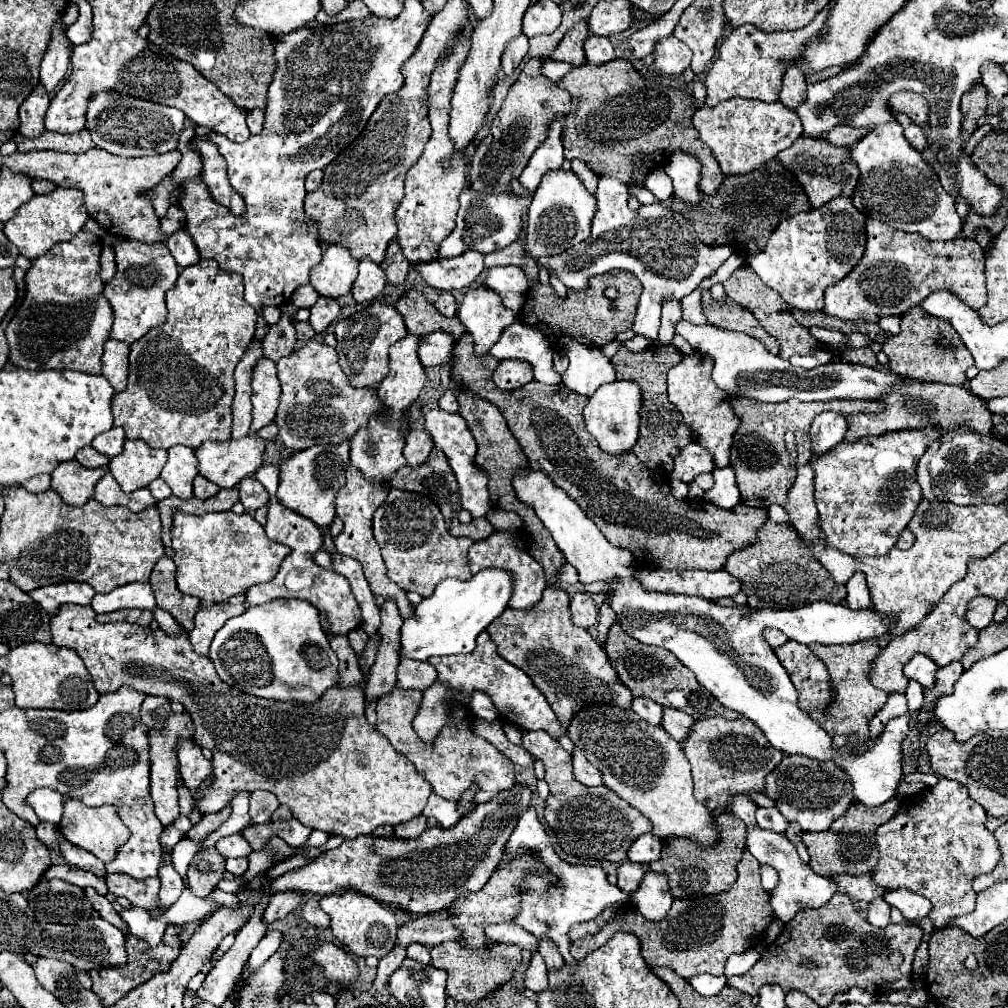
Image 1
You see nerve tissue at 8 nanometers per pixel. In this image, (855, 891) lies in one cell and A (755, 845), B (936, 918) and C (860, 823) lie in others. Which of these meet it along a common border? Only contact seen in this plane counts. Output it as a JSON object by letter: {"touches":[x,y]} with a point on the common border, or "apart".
{"A":{"touches":[835,883]},"B":{"touches":[876,883]},"C":{"touches":[851,874]}}

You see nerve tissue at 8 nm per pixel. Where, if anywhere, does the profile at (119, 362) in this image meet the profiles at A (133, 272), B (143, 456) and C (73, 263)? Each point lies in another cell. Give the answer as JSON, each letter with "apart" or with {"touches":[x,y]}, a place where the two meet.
{"A":{"touches":[119,340]},"B":"apart","C":{"touches":[102,356]}}

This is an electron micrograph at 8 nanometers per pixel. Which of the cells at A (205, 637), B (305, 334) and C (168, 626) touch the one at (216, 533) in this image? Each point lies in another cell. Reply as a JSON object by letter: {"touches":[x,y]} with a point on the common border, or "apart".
{"A":{"touches":[214,602]},"B":"apart","C":"apart"}

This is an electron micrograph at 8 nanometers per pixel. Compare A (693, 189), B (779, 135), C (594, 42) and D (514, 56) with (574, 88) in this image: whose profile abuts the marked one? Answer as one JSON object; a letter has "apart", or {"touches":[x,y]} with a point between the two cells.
{"A":{"touches":[701,179]},"B":{"touches":[706,144]},"C":{"touches":[601,64]},"D":"apart"}

